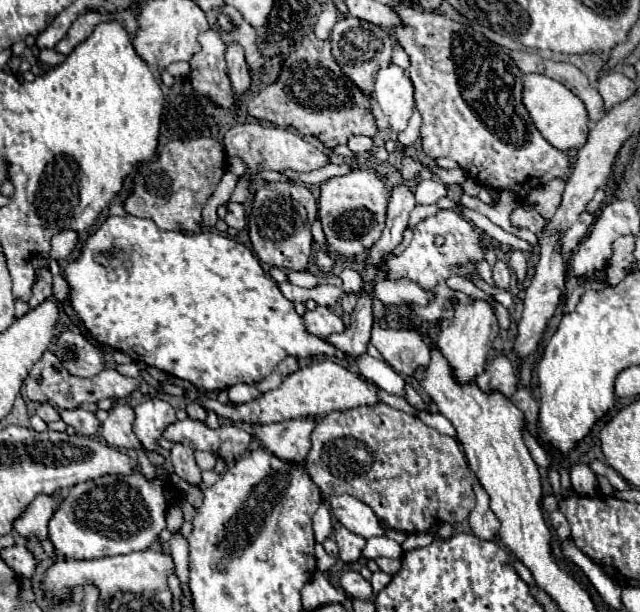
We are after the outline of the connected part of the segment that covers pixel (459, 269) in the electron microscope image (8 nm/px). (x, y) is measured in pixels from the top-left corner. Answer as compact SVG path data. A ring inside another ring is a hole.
M440 210L436 216L426 218L420 224L416 224L414 238L412 238L410 246L400 256L388 256L386 264L388 264L388 278L390 280L394 280L394 278L410 278L418 286L436 292L436 298L428 306L412 306L412 318L414 320L434 324L440 316L444 316L444 304L452 296L460 296L460 300L472 300L470 296L448 288L446 278L450 274L468 276L468 272L476 272L474 260L484 258L482 248L478 246L478 242L480 242L480 236L478 236L476 228L468 220L464 220L456 210ZM438 236L444 238L442 244L436 244Z

